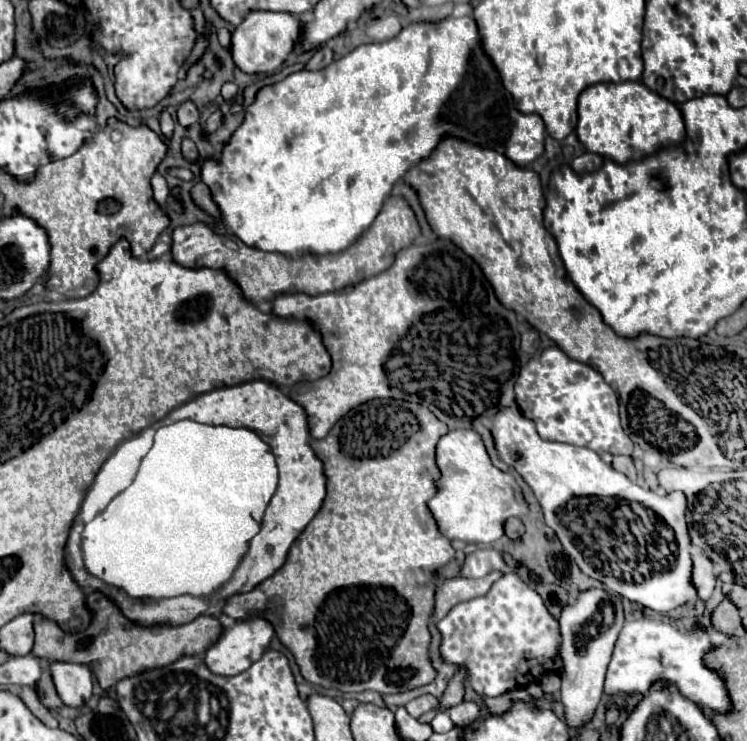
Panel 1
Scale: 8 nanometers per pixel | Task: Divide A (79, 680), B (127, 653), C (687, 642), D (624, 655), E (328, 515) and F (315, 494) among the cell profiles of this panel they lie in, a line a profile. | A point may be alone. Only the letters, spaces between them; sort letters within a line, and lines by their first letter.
A
B
C D
E
F

